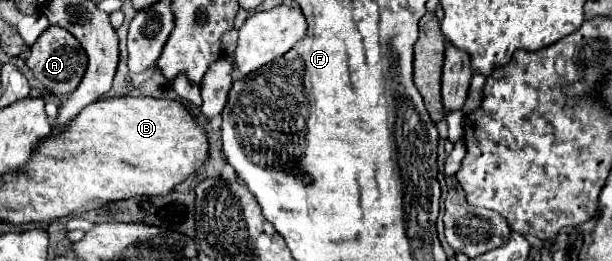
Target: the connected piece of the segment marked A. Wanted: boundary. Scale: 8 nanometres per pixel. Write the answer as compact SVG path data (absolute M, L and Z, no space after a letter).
M48 27L38 39L36 43L30 47L28 57L26 57L26 65L30 67L30 71L34 73L34 77L56 97L68 95L78 87L78 81L82 77L82 73L86 71L86 53L84 49L78 45L76 37L72 33L68 33L62 27Z

